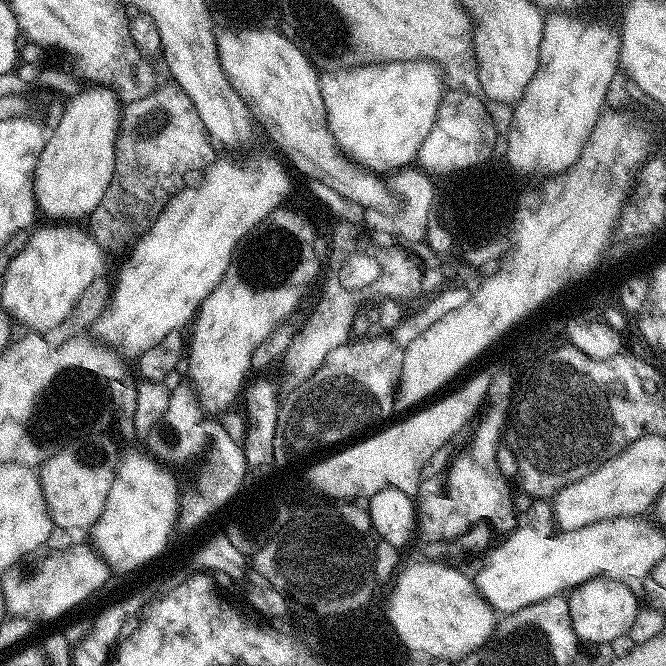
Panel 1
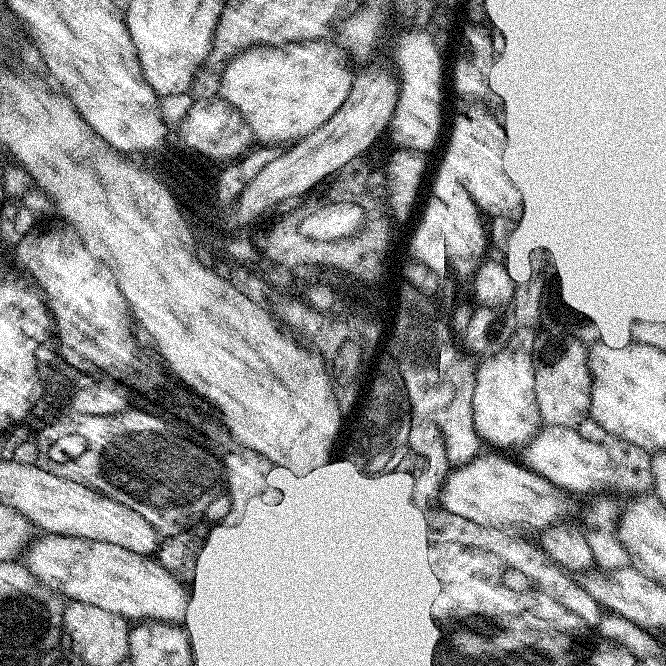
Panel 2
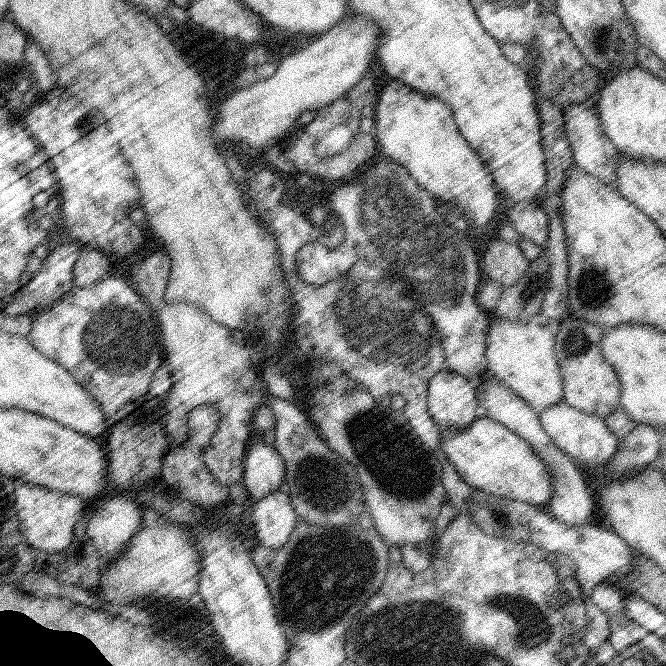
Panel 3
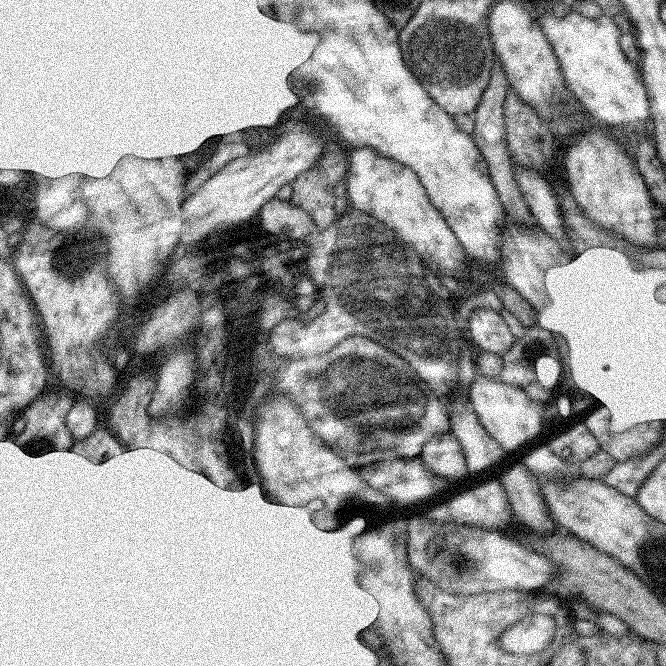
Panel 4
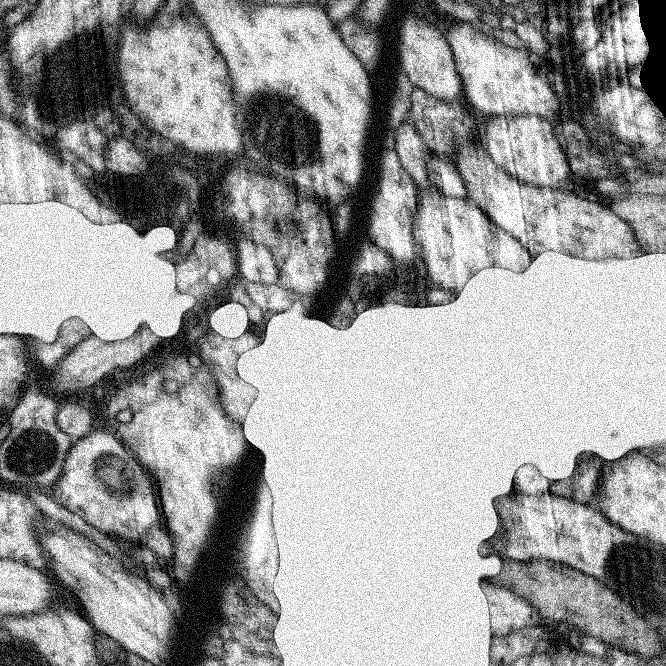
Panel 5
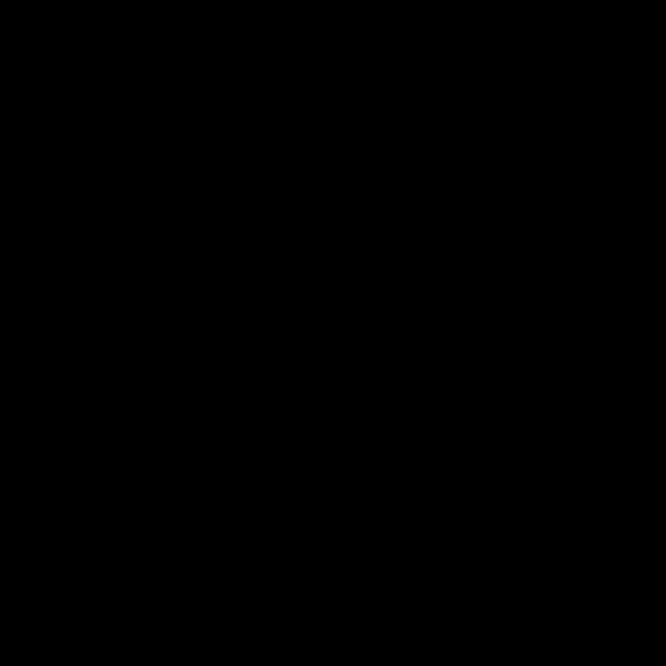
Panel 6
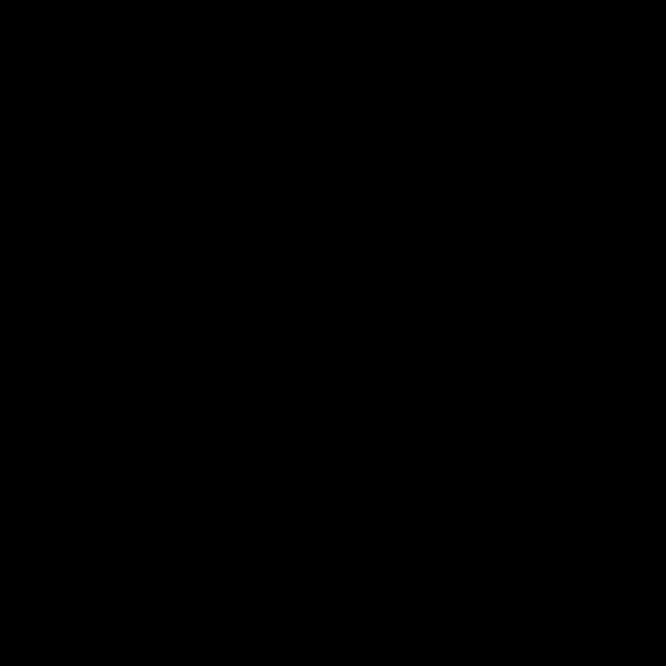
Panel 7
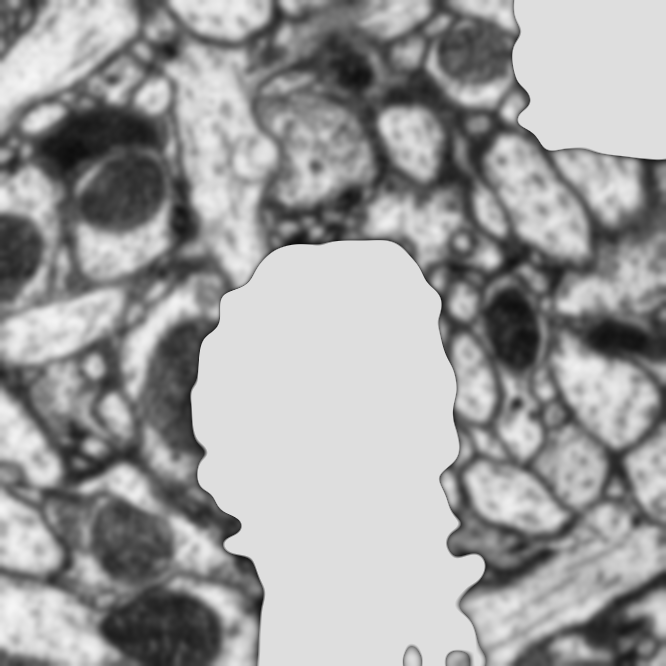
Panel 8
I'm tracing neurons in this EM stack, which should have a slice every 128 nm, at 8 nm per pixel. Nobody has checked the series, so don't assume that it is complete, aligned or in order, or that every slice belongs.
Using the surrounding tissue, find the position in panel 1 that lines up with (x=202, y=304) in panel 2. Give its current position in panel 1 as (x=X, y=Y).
(x=508, y=313)

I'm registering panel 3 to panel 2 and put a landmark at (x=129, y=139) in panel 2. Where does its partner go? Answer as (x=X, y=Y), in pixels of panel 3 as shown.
(x=152, y=22)

